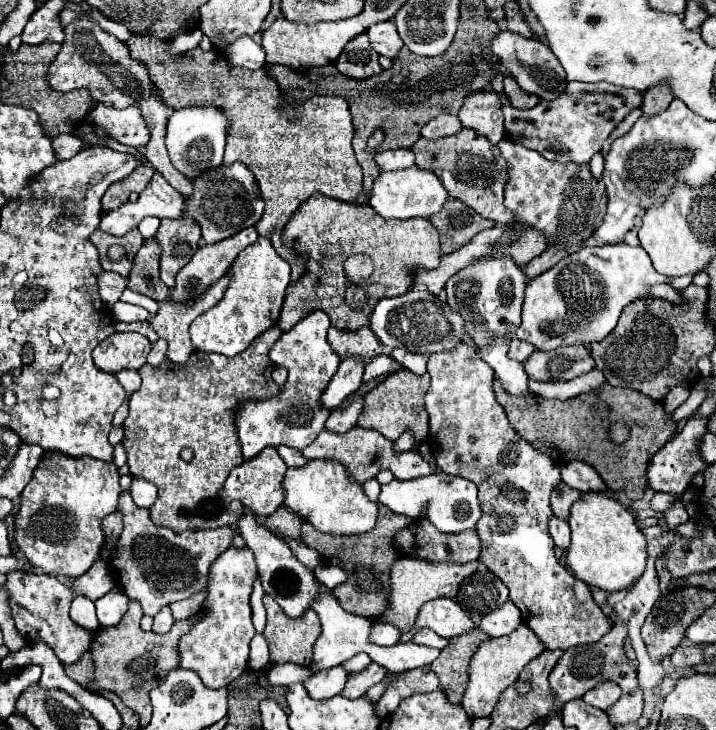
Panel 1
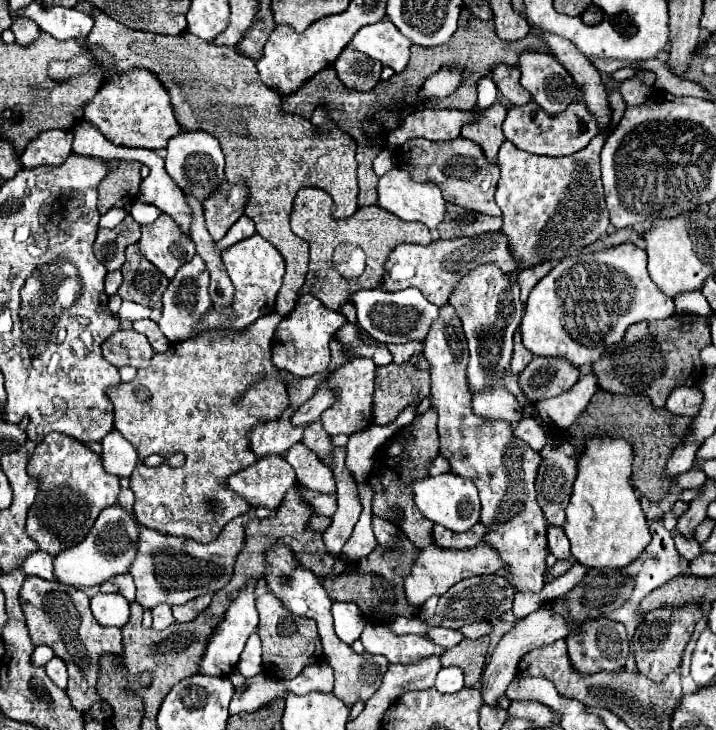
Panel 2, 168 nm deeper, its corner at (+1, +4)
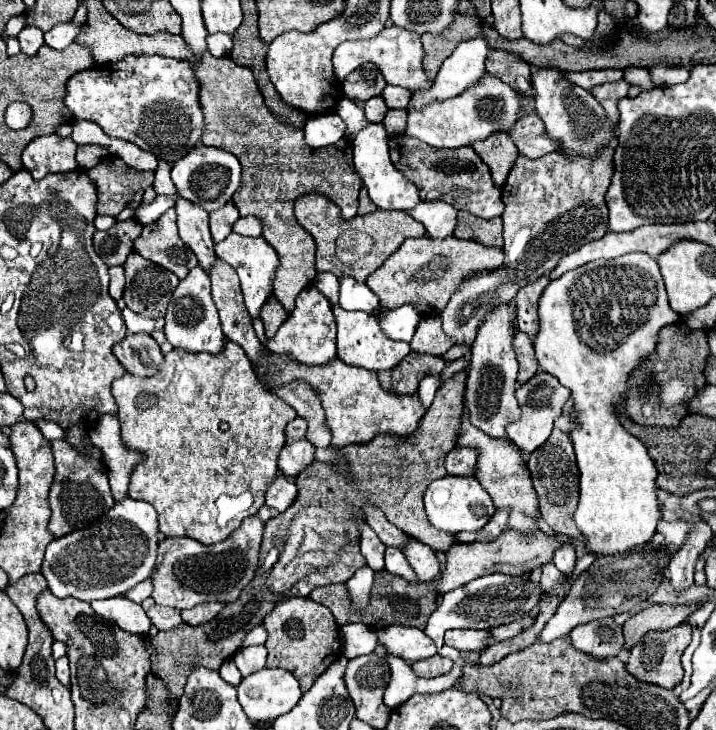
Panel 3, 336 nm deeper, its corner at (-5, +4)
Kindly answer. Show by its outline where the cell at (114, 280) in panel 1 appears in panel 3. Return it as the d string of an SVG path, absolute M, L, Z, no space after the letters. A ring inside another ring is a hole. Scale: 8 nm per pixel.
M110 267L110 295L112 299L120 299L124 291L124 269Z

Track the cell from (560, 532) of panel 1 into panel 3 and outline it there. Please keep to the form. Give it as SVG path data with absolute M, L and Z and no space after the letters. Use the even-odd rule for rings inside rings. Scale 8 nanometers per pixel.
M564 543L560 545L556 551L554 551L554 565L564 573L564 575L570 575L572 569L574 569L574 563L576 563L576 551L574 551L574 545L572 543Z

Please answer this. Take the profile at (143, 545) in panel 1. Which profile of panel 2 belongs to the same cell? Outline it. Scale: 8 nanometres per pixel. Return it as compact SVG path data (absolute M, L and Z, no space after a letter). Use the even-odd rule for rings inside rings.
M244 517L232 519L218 539L212 543L196 543L188 537L172 537L152 531L140 525L140 549L138 557L130 569L136 583L136 601L144 609L152 609L160 603L184 605L186 601L200 595L214 595L222 589L234 573L234 563L244 547Z

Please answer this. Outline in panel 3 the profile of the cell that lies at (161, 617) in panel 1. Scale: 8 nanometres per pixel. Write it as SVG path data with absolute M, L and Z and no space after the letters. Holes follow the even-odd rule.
M154 605L154 607L150 607L146 613L148 613L152 625L156 625L158 629L164 629L164 631L174 629L174 627L178 627L178 625L182 623L182 617L180 617L180 611L178 611L178 609Z

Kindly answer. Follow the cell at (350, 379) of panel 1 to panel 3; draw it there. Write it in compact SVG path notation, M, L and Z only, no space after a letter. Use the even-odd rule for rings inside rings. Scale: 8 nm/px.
M296 417L296 419L292 419L292 421L286 425L286 439L288 439L288 441L302 439L304 435L306 435L306 419Z

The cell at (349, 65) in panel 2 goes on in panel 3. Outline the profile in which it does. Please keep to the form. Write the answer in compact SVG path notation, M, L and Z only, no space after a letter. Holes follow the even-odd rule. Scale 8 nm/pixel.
M366 63L366 65L354 69L348 75L348 79L342 83L344 95L352 101L368 101L368 99L380 95L384 87L386 87L386 81L384 81L380 69L374 67L372 63Z

